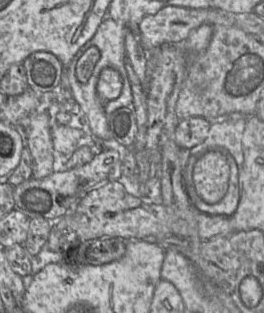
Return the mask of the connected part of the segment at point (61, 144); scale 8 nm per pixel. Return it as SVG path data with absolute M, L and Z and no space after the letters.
M57 102L48 105L47 113L50 119L53 148L56 152L64 155L72 155L79 146L85 145L85 132L82 129L59 124L56 121L57 111Z

